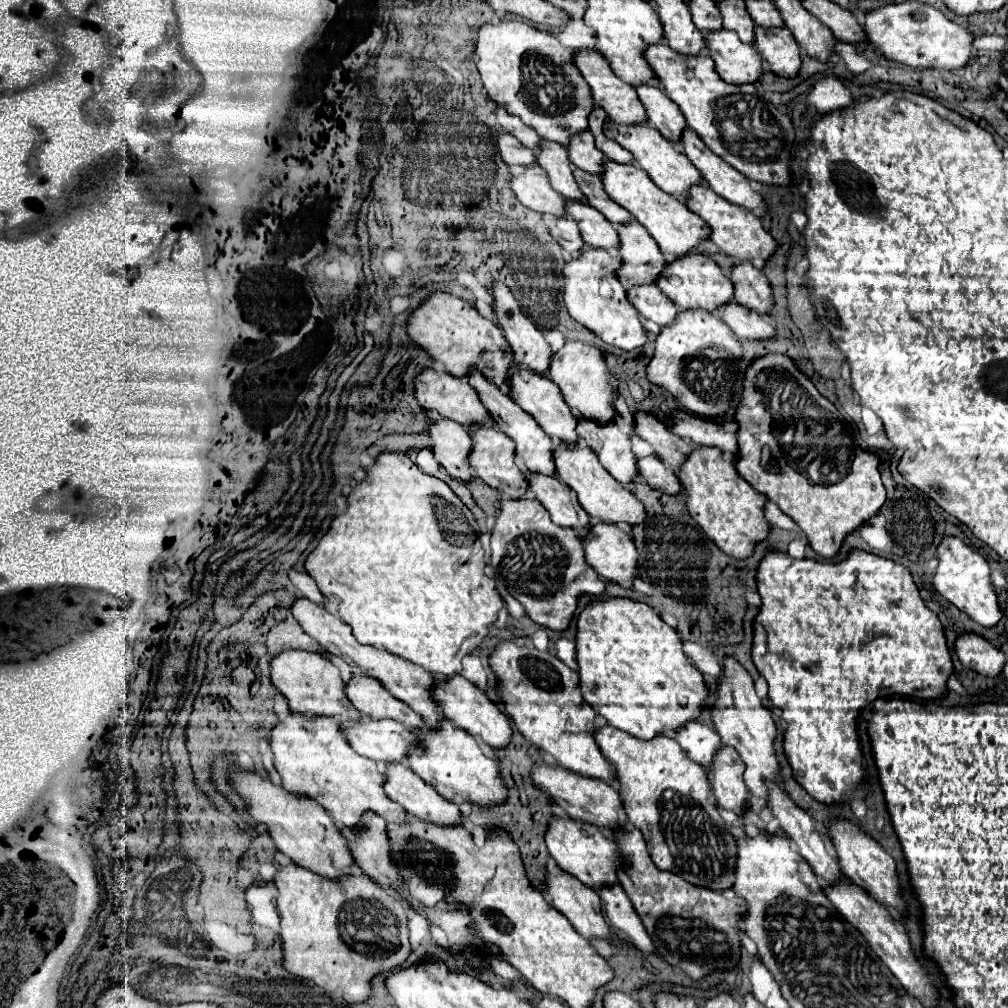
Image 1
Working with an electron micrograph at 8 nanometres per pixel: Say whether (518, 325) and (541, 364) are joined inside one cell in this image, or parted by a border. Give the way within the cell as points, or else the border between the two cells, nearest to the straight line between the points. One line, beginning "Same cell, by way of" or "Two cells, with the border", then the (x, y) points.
Same cell, by way of (541, 357)

